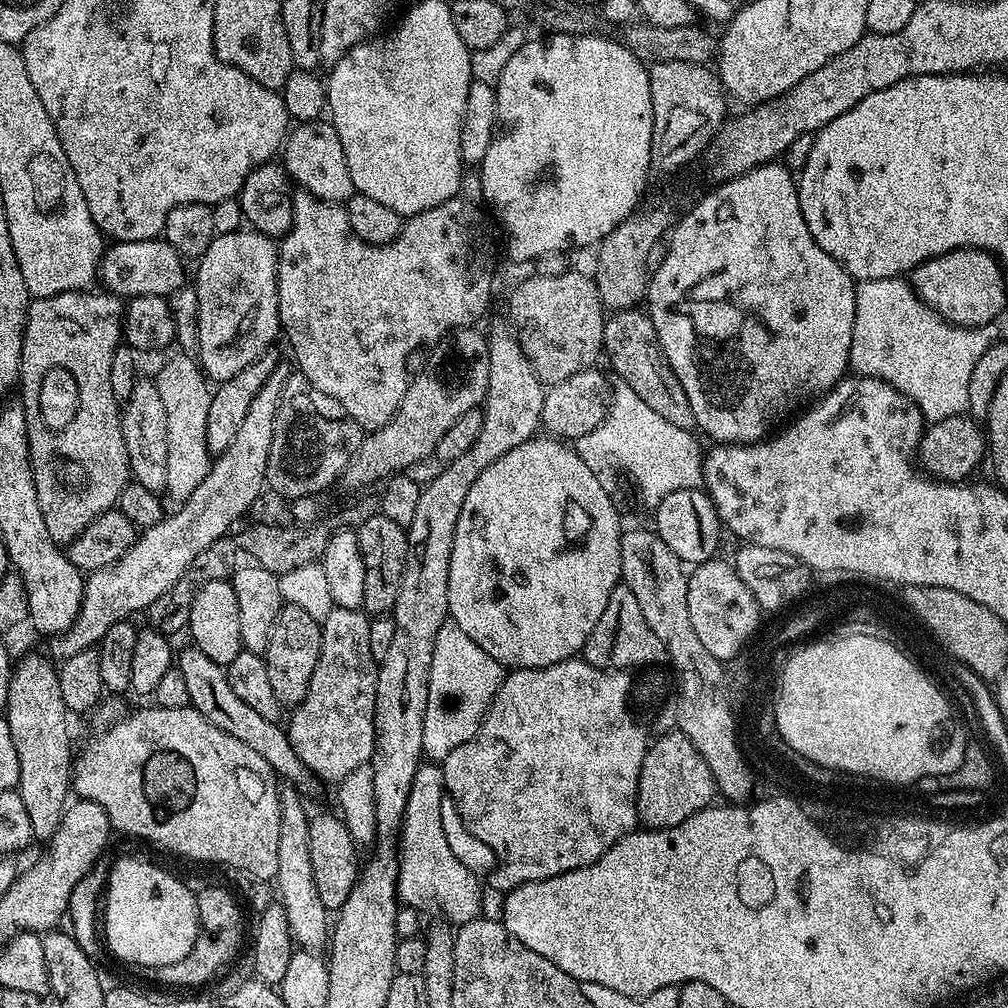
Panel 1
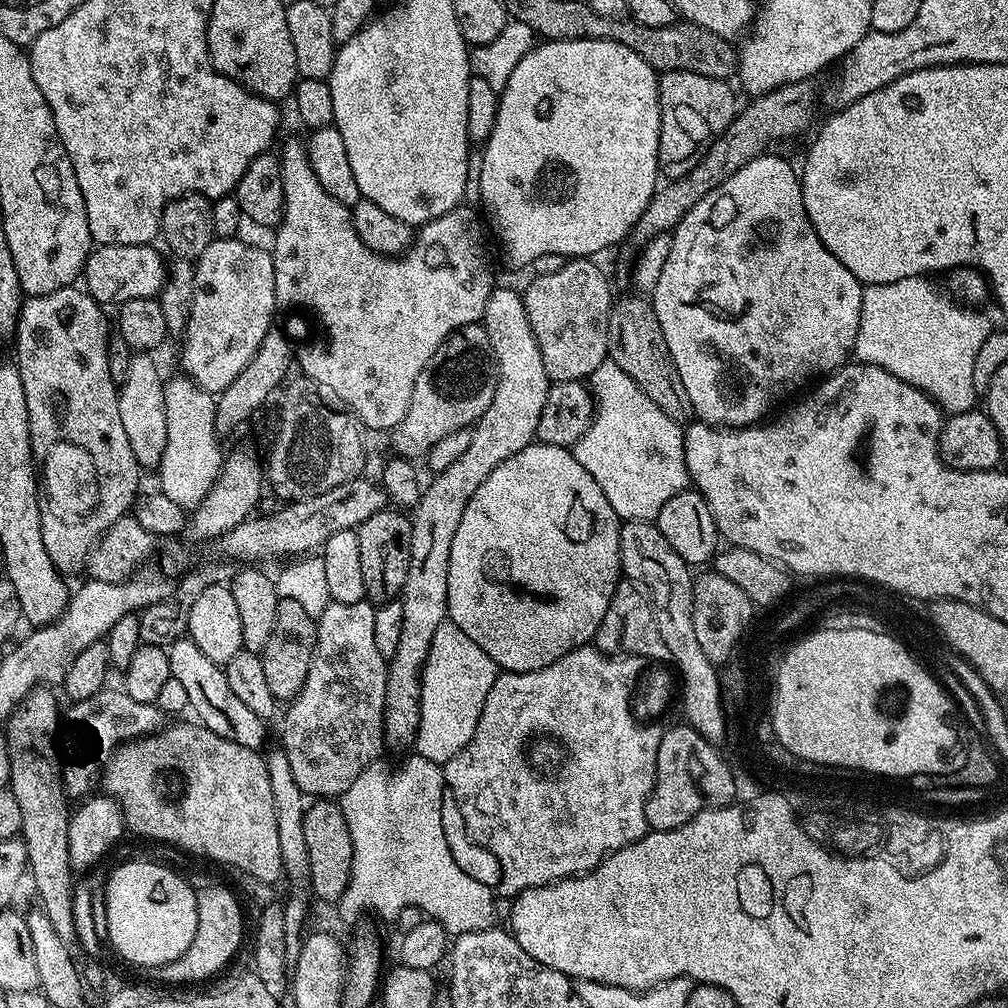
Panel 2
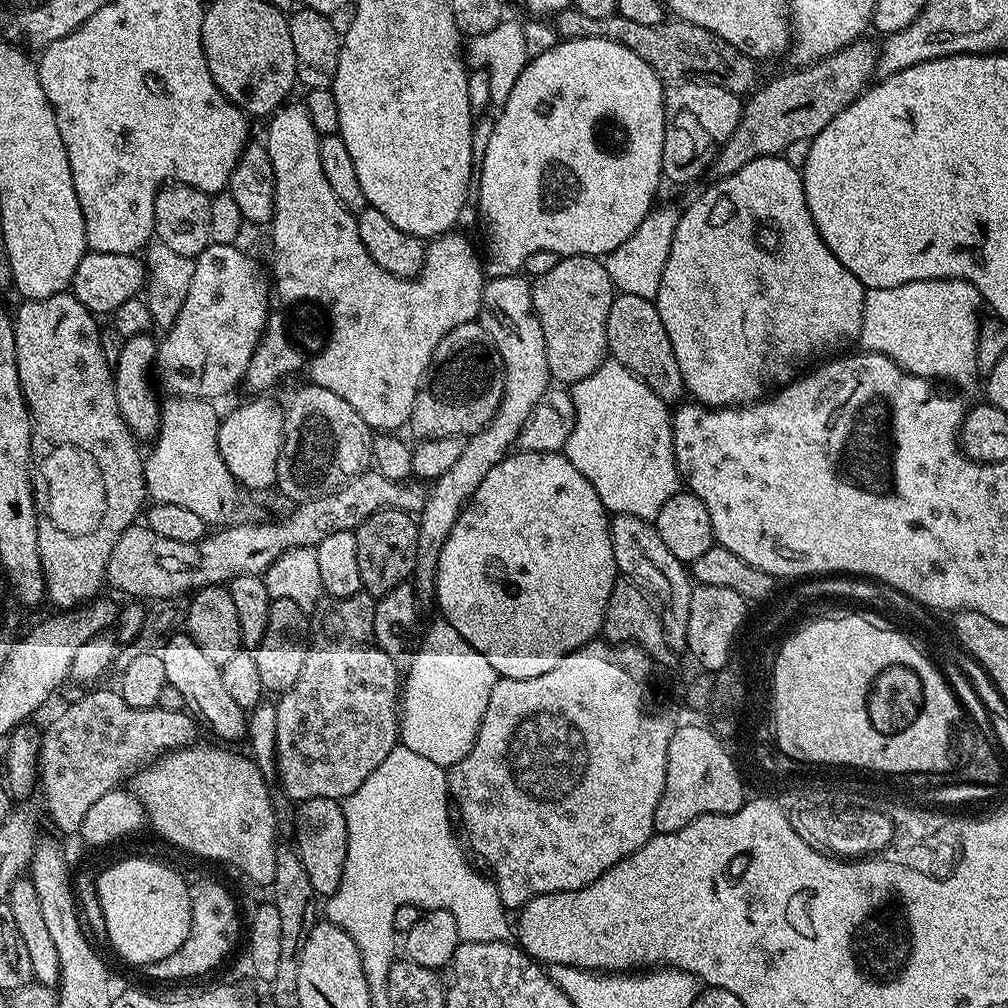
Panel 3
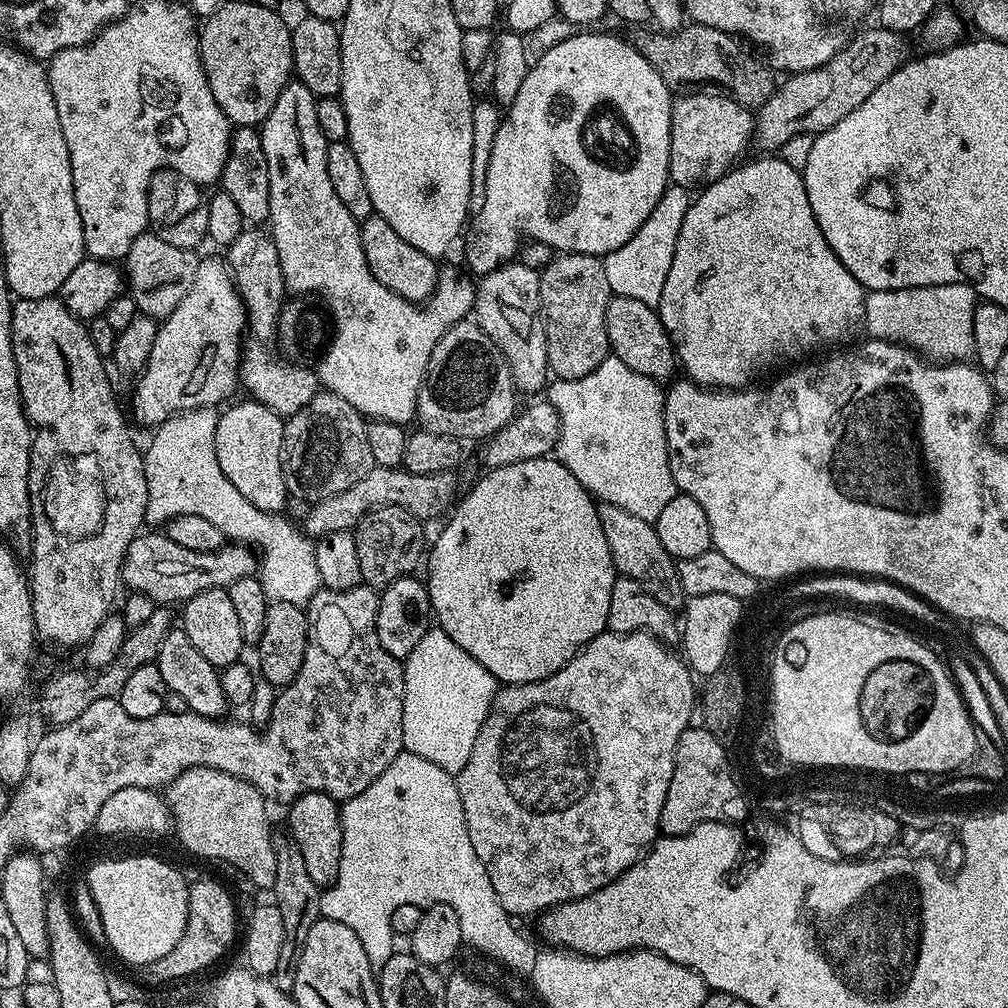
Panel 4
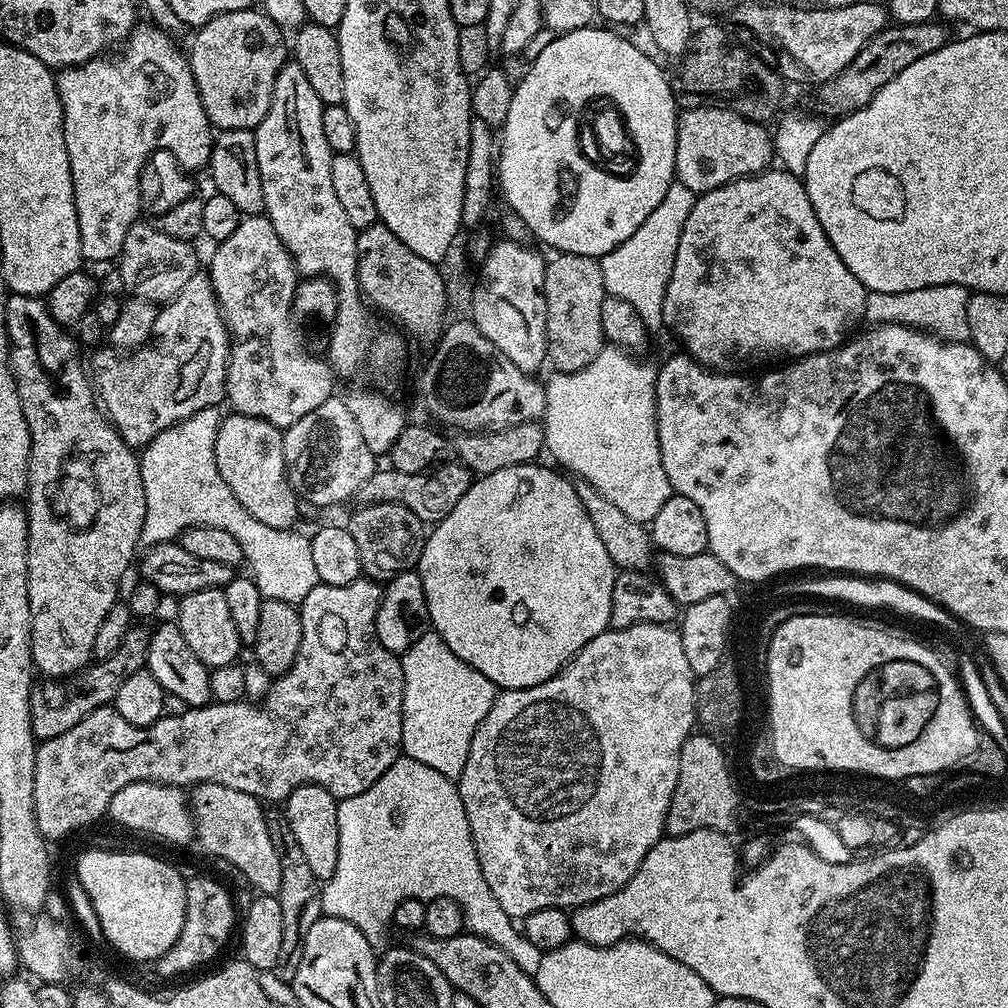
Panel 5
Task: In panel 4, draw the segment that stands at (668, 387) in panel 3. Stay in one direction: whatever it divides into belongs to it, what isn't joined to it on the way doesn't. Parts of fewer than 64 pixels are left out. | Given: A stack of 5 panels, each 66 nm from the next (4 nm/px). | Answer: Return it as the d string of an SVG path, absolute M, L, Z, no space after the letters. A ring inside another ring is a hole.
M613 296L606 310L606 334L611 355L626 362L630 370L657 382L671 381L677 375L676 350L653 305L638 302L638 298Z

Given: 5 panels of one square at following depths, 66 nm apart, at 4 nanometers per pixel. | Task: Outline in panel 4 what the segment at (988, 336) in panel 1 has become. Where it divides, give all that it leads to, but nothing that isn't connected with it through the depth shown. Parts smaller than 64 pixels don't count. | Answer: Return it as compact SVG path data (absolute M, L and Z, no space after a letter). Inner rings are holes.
M965 284L878 290L864 297L863 327L874 340L893 340L932 362L964 362L973 355L976 291Z

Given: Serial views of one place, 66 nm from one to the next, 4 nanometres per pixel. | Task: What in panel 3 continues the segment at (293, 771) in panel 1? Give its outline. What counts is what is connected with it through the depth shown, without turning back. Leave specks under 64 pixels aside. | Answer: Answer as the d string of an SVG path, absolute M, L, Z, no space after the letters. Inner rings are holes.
M187 634L169 636L167 640L163 641L159 654L162 658L162 666L166 666L168 684L175 686L181 692L182 698L186 698L187 711L203 727L205 724L220 739L217 741L243 741L246 736L246 710L242 706L238 706L238 702L234 702L234 697L226 691L226 686L222 686L220 665L210 662L210 658L206 658L206 654L202 654L202 650L198 650L198 646Z

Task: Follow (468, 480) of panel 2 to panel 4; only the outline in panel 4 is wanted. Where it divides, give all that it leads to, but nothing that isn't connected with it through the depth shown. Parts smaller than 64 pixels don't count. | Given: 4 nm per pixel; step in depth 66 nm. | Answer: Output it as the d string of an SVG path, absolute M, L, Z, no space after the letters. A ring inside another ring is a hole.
M521 262L502 264L476 284L474 319L490 342L502 350L512 371L517 393L545 391L548 371L548 335L540 307L540 272Z

